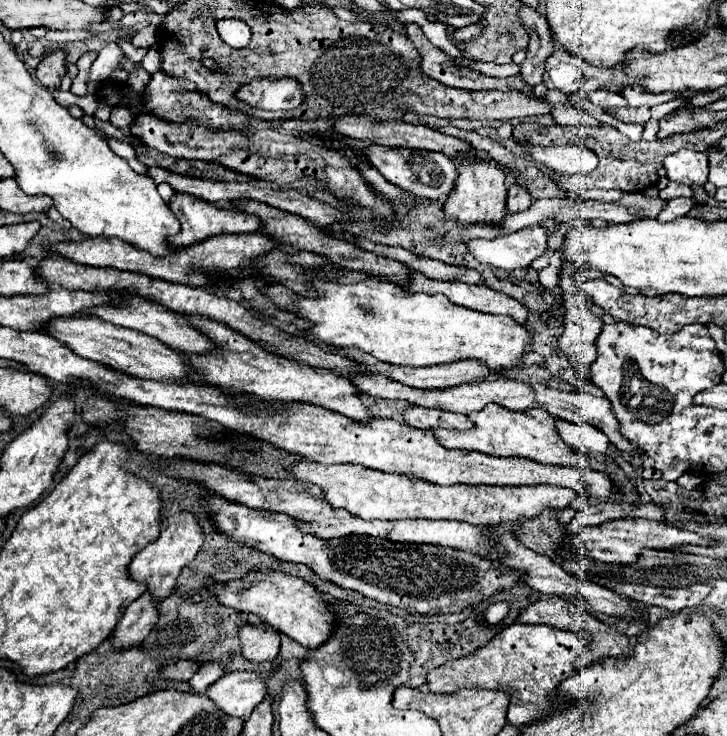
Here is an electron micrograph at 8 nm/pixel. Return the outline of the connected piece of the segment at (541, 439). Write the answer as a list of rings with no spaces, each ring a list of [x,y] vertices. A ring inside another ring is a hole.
[[[488,404],[488,408],[480,412],[472,412],[468,414],[468,418],[474,422],[472,430],[458,432],[458,430],[436,428],[434,434],[438,442],[450,450],[462,450],[462,452],[476,450],[490,456],[528,458],[548,466],[580,466],[578,460],[582,458],[582,454],[560,438],[556,430],[556,418],[548,416],[548,412],[540,408],[528,412],[510,412],[506,408],[498,408],[498,404]]]

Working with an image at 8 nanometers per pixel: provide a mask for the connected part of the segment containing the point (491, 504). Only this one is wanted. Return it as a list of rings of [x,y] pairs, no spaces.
[[[302,460],[290,468],[298,482],[318,484],[332,508],[344,508],[364,520],[404,520],[404,518],[432,518],[432,520],[460,520],[468,524],[500,524],[524,518],[536,518],[544,510],[564,510],[574,498],[572,490],[558,486],[438,486],[424,480],[408,480],[406,476],[384,474],[372,468],[338,464],[322,466],[318,462]]]

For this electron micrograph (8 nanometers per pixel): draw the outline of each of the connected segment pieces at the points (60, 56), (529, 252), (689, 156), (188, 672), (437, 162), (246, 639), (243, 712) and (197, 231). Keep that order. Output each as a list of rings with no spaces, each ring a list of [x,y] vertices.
[[[52,52],[44,56],[36,68],[36,78],[50,90],[56,90],[60,86],[62,76],[66,74],[66,54],[64,52]]]
[[[528,226],[494,240],[470,240],[470,252],[486,264],[504,270],[528,268],[532,260],[542,256],[548,248],[546,228]]]
[[[678,150],[664,158],[662,168],[666,170],[666,178],[670,182],[702,186],[708,178],[708,154],[694,150]]]
[[[190,658],[190,660],[178,660],[176,664],[168,666],[162,676],[168,678],[168,680],[176,680],[176,682],[188,682],[196,674],[198,668],[200,668],[200,664],[194,658]]]
[[[370,146],[366,148],[368,162],[394,186],[418,196],[418,198],[428,198],[432,202],[446,198],[456,180],[456,164],[446,158],[444,154],[438,152],[428,152],[428,150],[408,150],[408,148],[394,148],[394,150],[380,150],[380,146]]]
[[[246,624],[240,628],[240,640],[242,640],[244,658],[250,662],[274,660],[280,652],[278,632],[260,630],[258,626],[252,626],[252,624]]]
[[[250,670],[228,672],[208,688],[208,698],[214,700],[220,710],[244,720],[266,694],[266,678]]]
[[[174,194],[168,202],[168,208],[176,214],[178,222],[180,222],[180,232],[176,236],[170,236],[168,242],[172,246],[190,246],[190,244],[196,244],[196,242],[202,242],[206,240],[208,236],[216,236],[216,234],[240,234],[240,232],[256,232],[262,228],[260,220],[256,216],[250,216],[250,214],[244,214],[244,212],[238,212],[234,208],[230,210],[224,210],[224,208],[216,208],[212,204],[206,204],[204,200],[200,198],[194,198],[190,194]]]

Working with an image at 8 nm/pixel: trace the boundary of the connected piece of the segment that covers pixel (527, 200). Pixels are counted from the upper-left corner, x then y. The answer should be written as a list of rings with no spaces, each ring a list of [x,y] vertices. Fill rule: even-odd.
[[[512,184],[508,188],[508,200],[506,200],[506,208],[510,214],[516,214],[516,212],[522,212],[522,210],[528,210],[532,204],[532,196],[528,194],[528,190],[524,190],[522,186],[518,184]]]

